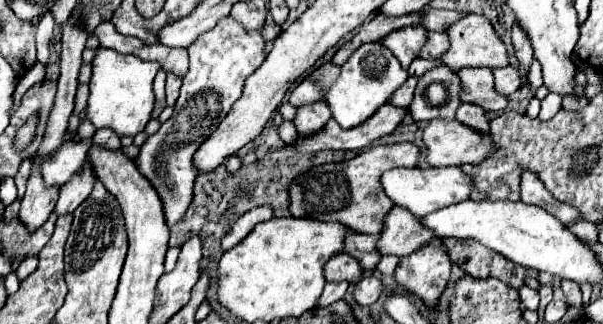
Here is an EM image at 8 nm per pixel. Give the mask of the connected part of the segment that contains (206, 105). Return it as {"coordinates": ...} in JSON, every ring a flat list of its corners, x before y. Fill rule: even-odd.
{"coordinates":[[231,17,221,19,215,29,197,37,197,41,187,47,187,51,189,71,183,79,173,117,163,123,157,133,147,137,135,159,137,169,145,173,145,179,155,187,163,201,169,229,183,219,193,201,193,185,199,175,193,155,203,145,203,141,207,141,217,131,225,119,225,113,231,109,237,97,241,97,245,79,265,61,261,31,245,33,245,29,241,29,241,25,237,25,237,21]]}

